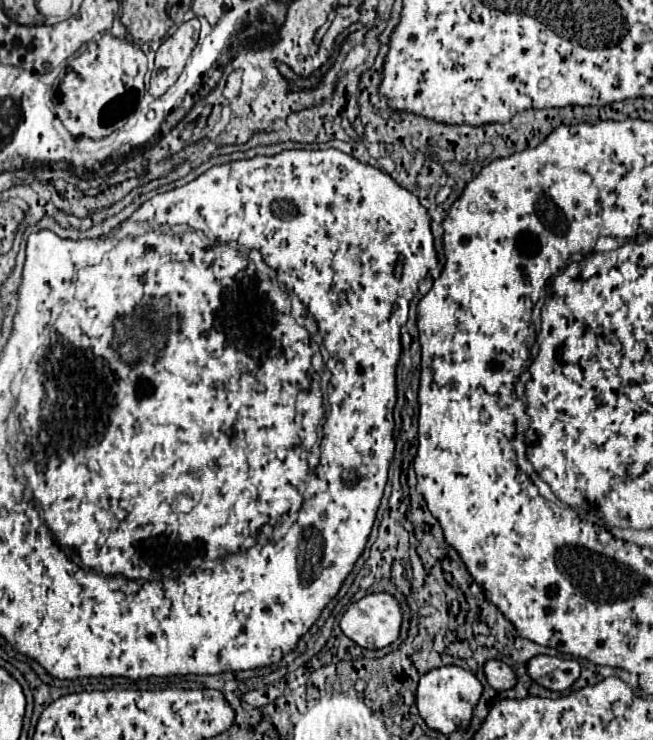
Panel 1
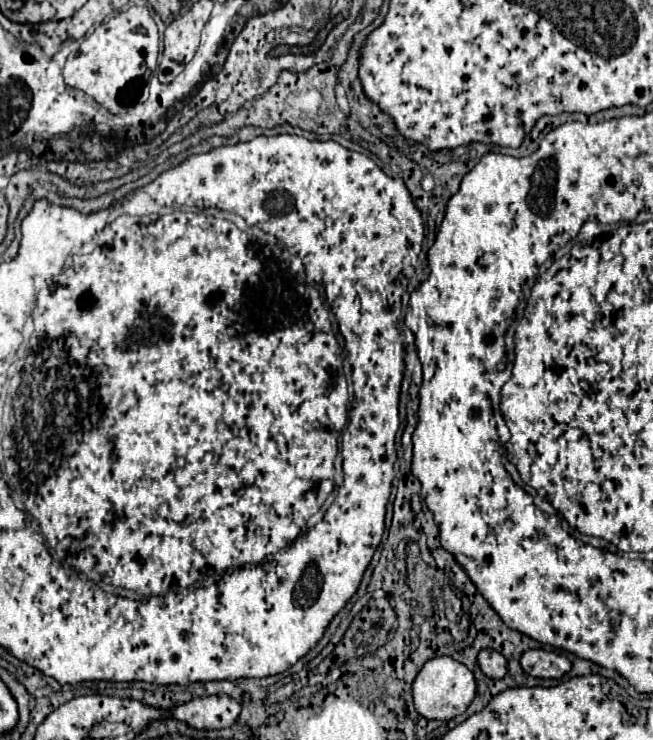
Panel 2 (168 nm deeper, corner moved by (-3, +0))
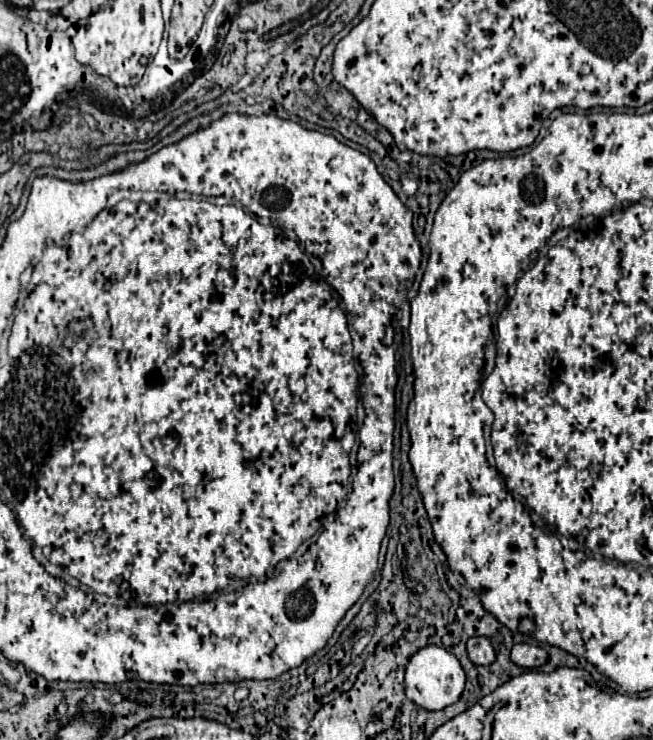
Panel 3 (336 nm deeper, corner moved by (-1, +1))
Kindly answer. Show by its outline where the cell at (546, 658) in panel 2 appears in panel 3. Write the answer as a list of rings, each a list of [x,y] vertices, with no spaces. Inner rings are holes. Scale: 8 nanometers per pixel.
[[[528,643],[514,645],[510,657],[518,667],[526,667],[526,669],[536,669],[548,661],[548,653],[542,647],[528,645]]]

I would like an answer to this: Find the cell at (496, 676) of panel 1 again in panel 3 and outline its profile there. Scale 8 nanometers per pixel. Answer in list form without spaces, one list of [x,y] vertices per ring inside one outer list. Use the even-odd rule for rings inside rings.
[[[470,637],[466,643],[466,649],[474,665],[490,665],[496,659],[492,643],[486,637]]]

